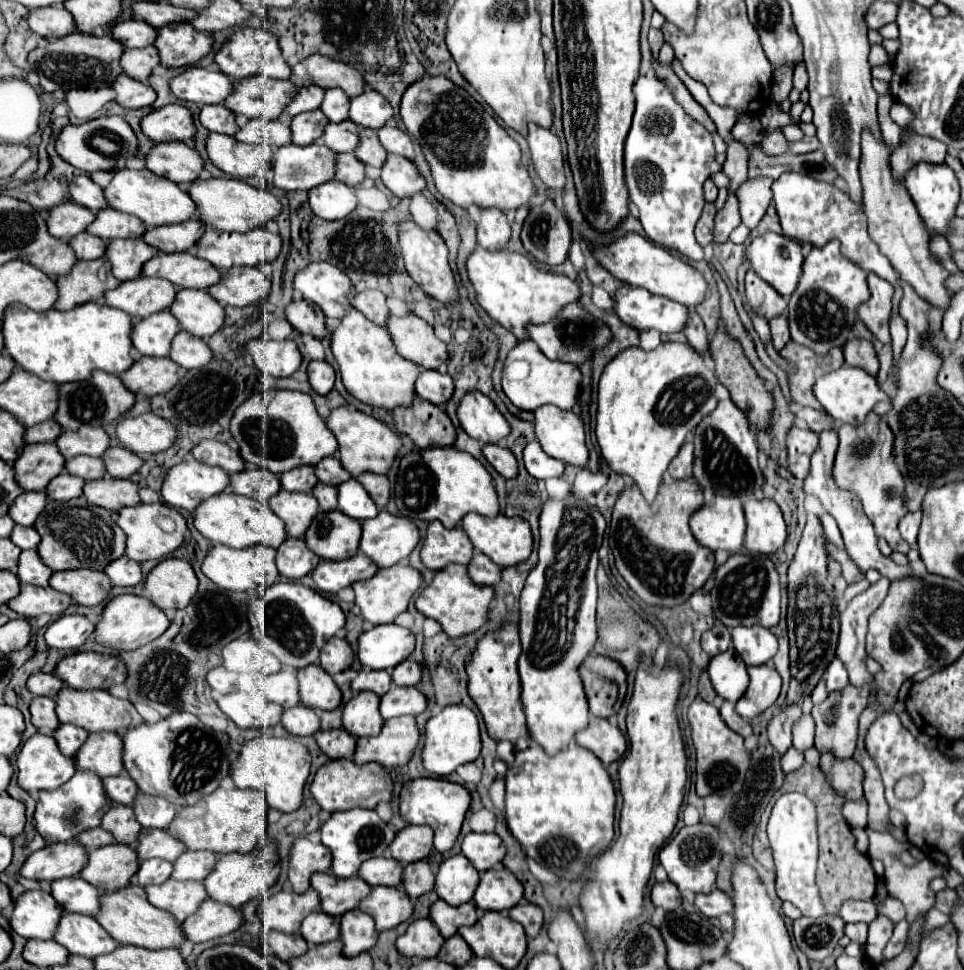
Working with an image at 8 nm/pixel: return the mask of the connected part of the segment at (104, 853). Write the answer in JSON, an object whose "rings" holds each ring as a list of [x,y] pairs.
{"rings":[[[109,844],[103,848],[89,850],[89,862],[87,862],[85,870],[81,870],[81,878],[91,882],[93,886],[97,886],[101,892],[115,892],[115,890],[129,886],[131,878],[135,876],[137,870],[139,870],[137,850],[133,850],[127,844]]]}

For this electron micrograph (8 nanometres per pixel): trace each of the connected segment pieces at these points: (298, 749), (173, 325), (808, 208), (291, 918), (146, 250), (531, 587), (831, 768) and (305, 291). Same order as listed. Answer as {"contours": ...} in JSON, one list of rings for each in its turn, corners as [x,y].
{"contours":[[[[259,736],[247,744],[239,754],[239,760],[231,768],[231,778],[237,788],[255,788],[267,794],[269,806],[281,812],[295,812],[303,802],[303,786],[309,778],[311,754],[307,748],[289,738]]],[[[165,310],[137,320],[131,332],[131,340],[143,356],[169,356],[171,340],[179,334],[179,330],[181,328],[177,318]]],[[[795,172],[781,174],[773,182],[771,188],[773,188],[773,202],[775,202],[775,208],[777,208],[781,226],[783,226],[783,234],[787,238],[797,240],[797,242],[807,242],[815,248],[821,248],[827,242],[837,238],[841,242],[841,252],[845,254],[845,258],[855,262],[865,272],[875,272],[879,278],[885,278],[887,282],[893,284],[892,307],[893,310],[899,309],[903,290],[899,288],[897,272],[887,262],[887,258],[879,252],[877,244],[869,238],[867,216],[865,216],[861,204],[853,202],[845,192],[841,192],[833,184],[815,182],[811,178],[803,178],[803,174],[795,174]]],[[[309,888],[305,894],[277,892],[259,904],[259,916],[265,930],[295,934],[307,914],[319,910],[319,894]]],[[[141,238],[137,240],[111,240],[107,248],[107,260],[113,266],[115,278],[131,280],[141,276],[141,268],[147,260],[157,256],[157,250],[145,244]]],[[[569,494],[561,500],[547,498],[539,516],[539,564],[531,570],[525,588],[521,592],[521,644],[523,652],[519,656],[519,676],[521,676],[521,700],[525,706],[527,728],[531,740],[541,744],[547,754],[555,756],[559,750],[565,750],[575,734],[589,724],[589,706],[583,690],[583,682],[579,676],[579,666],[593,652],[597,640],[595,626],[595,606],[597,606],[597,552],[605,534],[605,518],[591,506],[585,498]]],[[[831,752],[821,754],[821,770],[831,786],[847,796],[847,800],[863,798],[863,768],[855,758],[835,758]]],[[[311,262],[299,270],[295,290],[299,290],[305,300],[317,304],[329,318],[343,318],[351,308],[349,298],[355,294],[347,274],[327,262]]]]}

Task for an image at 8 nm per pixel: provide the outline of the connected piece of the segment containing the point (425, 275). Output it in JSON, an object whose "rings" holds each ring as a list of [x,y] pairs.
{"rings":[[[401,222],[399,224],[399,242],[401,242],[401,254],[405,260],[405,268],[407,268],[409,276],[423,288],[423,292],[439,302],[455,304],[459,300],[459,290],[457,290],[457,282],[453,278],[451,266],[447,262],[449,250],[447,250],[443,238],[433,230],[423,230],[415,222]]]}

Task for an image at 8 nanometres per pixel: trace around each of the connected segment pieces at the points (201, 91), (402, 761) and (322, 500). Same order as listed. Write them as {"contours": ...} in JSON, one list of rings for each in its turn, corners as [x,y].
{"contours":[[[[193,66],[171,80],[171,92],[185,102],[223,104],[233,90],[233,80],[223,72],[211,72],[207,68]]],[[[413,716],[389,718],[383,732],[373,738],[357,738],[353,760],[359,764],[379,762],[385,768],[405,766],[419,744],[419,728]]],[[[317,482],[317,486],[313,488],[313,494],[315,494],[321,510],[325,510],[325,512],[337,510],[337,488],[335,486],[327,486],[323,482]]]]}

